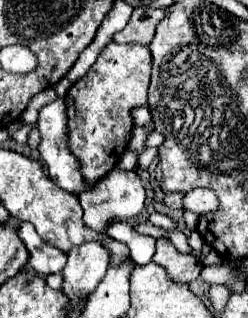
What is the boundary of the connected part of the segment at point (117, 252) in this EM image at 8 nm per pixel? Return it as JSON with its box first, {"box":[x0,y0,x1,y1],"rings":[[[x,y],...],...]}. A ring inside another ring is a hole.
{"box":[104,239,128,265],"rings":[[[108,239],[104,245],[112,251],[112,261],[110,261],[110,265],[118,265],[122,259],[128,257],[128,247],[126,247],[124,243],[114,241],[114,239]]]}

